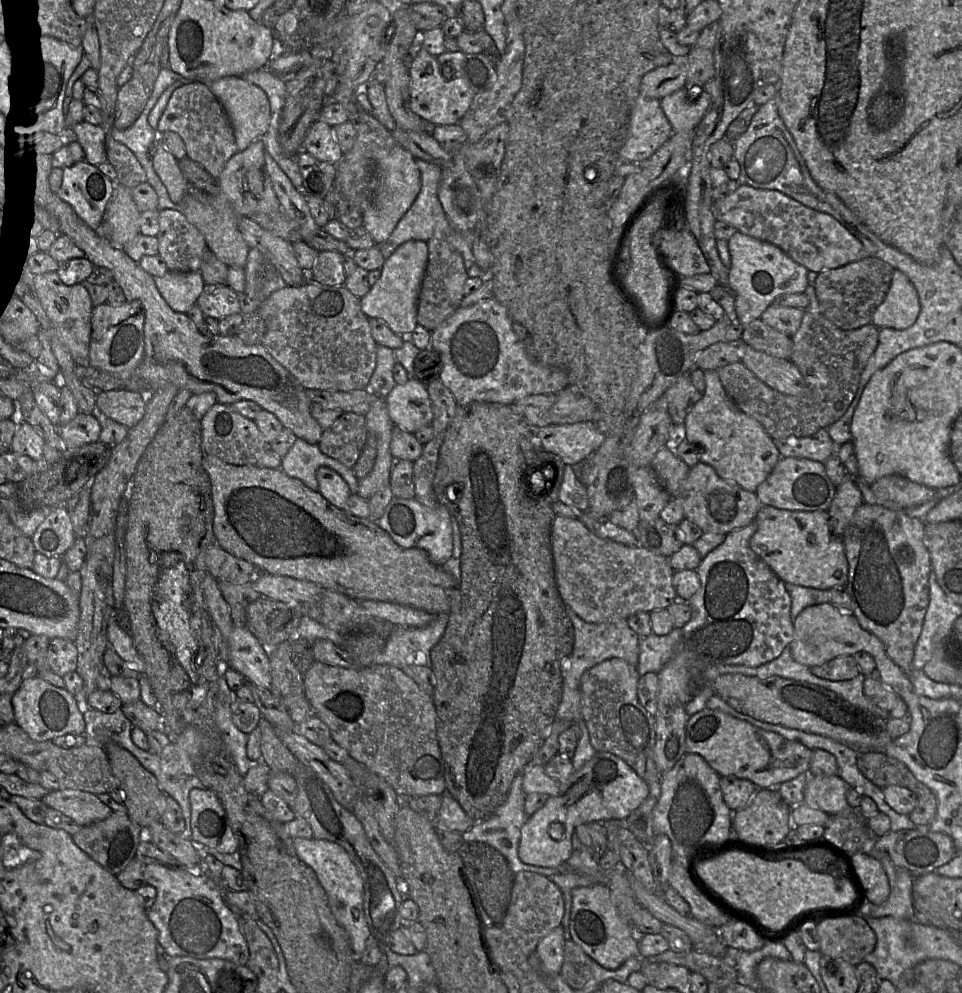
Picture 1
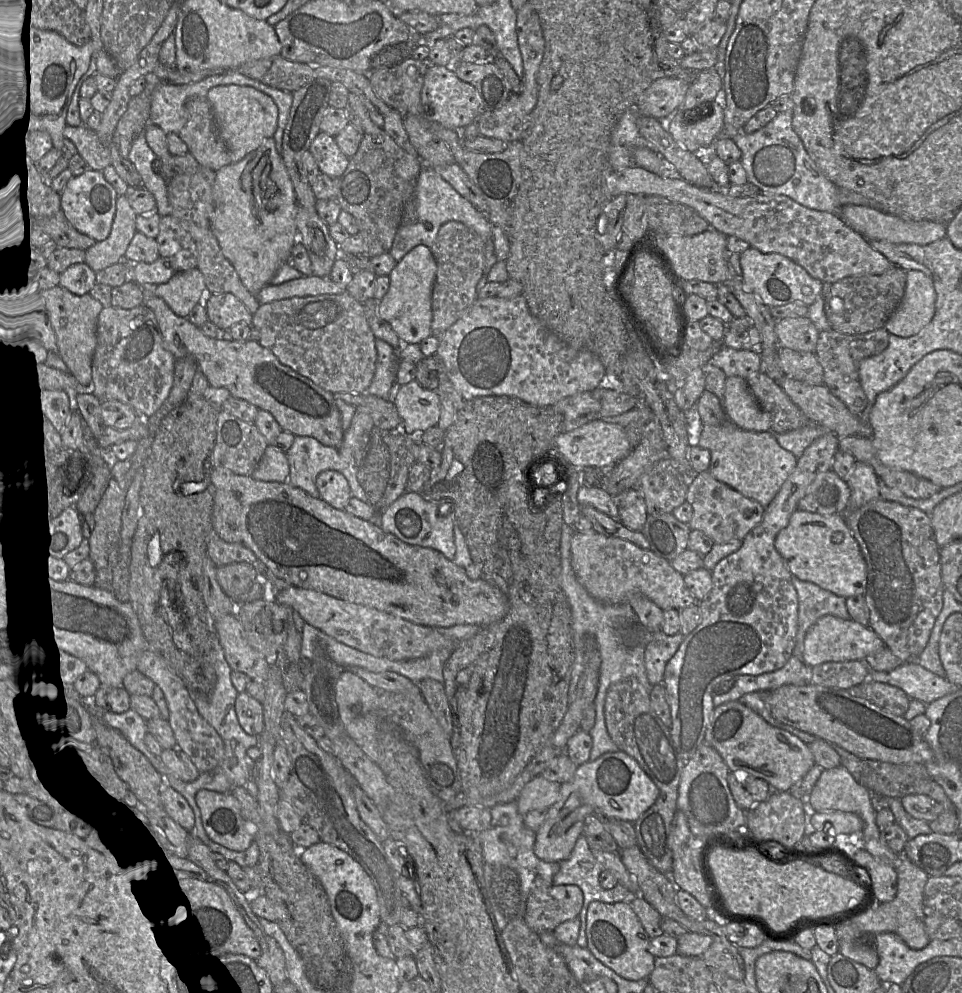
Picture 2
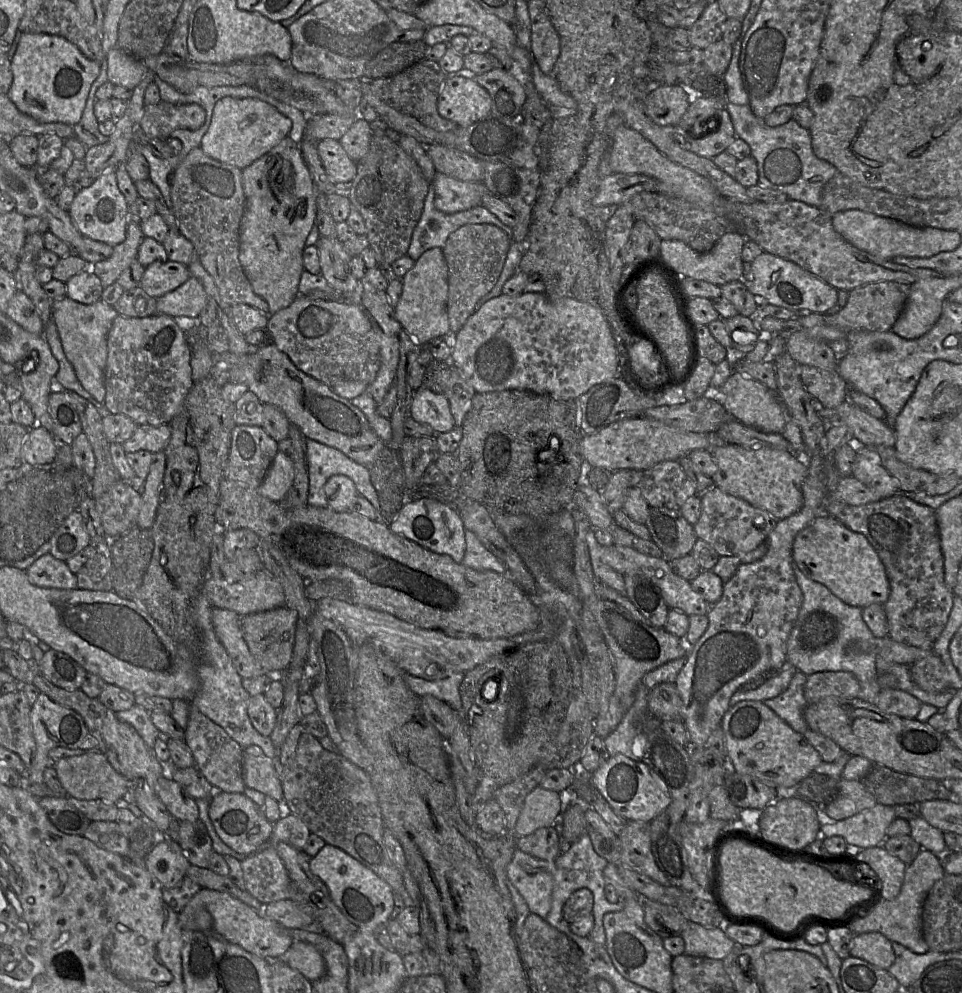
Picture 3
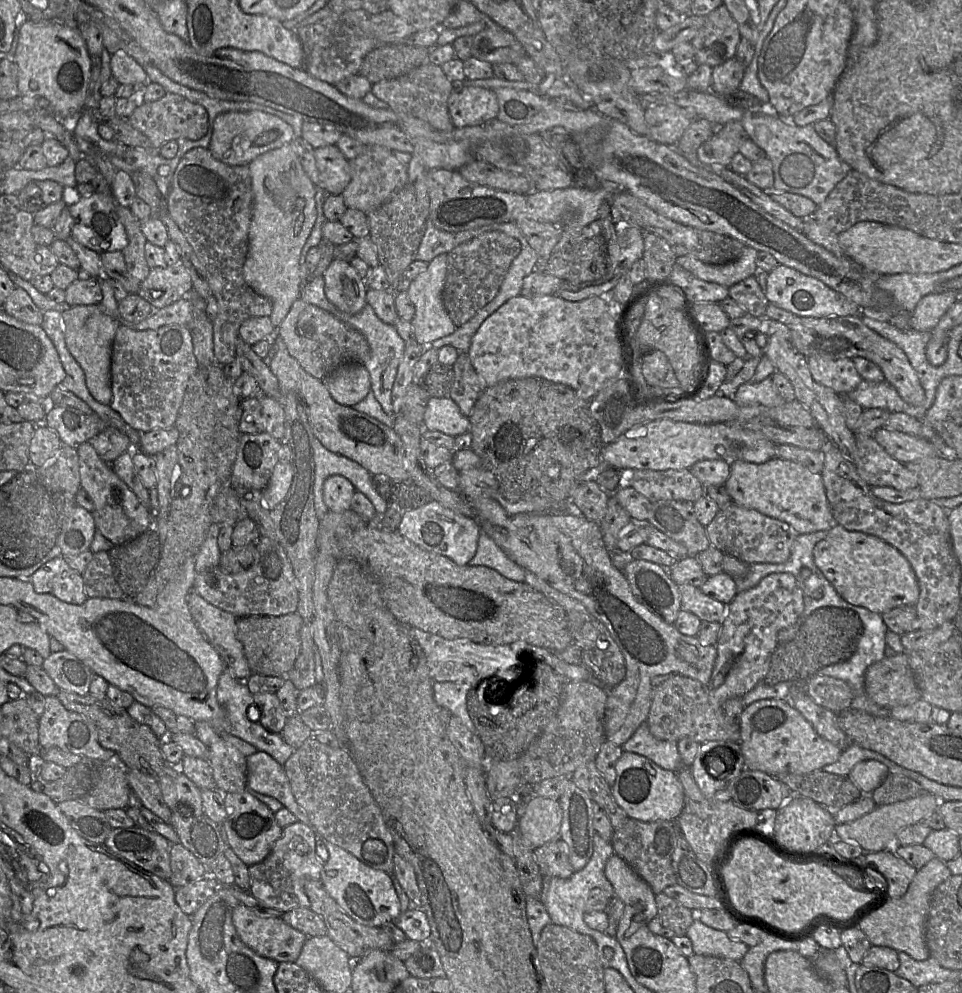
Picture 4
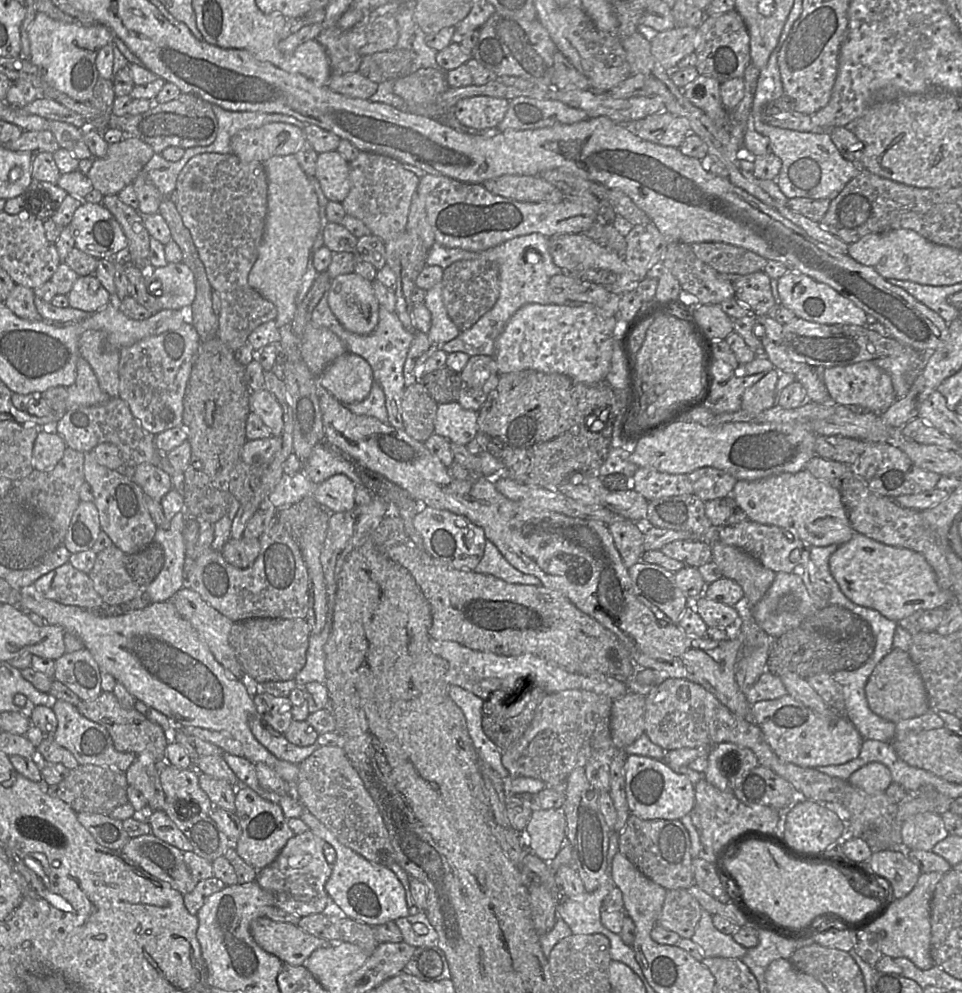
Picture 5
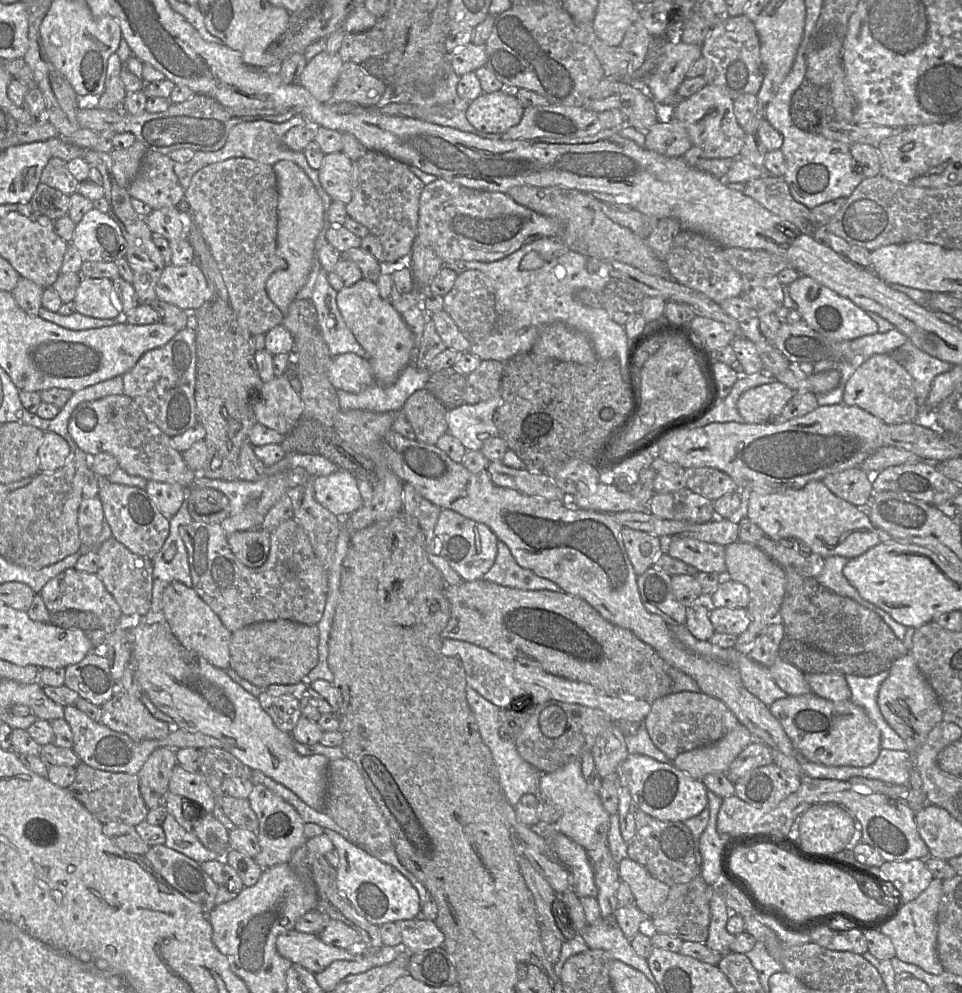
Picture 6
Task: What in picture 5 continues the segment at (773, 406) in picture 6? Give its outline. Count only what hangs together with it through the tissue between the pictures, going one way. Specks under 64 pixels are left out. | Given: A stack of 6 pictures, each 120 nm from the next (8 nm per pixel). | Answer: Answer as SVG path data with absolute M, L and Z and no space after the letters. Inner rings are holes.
M775 367L747 388L742 395L741 409L749 415L757 415L777 404L778 379L779 370Z

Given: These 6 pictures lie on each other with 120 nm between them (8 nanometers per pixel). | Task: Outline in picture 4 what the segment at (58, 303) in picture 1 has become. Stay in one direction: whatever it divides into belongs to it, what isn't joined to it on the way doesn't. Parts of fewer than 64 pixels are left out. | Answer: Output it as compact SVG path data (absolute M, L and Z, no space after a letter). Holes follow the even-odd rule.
M95 304L69 307L62 312L62 322L66 347L81 366L85 375L86 386L91 396L97 402L109 405L112 400L112 344L121 321L106 314L99 304Z

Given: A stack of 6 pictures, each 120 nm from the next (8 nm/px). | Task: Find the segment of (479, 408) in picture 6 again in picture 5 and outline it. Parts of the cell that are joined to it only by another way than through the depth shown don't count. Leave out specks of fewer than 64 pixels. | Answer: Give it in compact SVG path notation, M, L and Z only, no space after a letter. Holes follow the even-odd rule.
M457 402L440 404L437 408L434 434L466 446L478 434L477 419L477 411L466 410Z

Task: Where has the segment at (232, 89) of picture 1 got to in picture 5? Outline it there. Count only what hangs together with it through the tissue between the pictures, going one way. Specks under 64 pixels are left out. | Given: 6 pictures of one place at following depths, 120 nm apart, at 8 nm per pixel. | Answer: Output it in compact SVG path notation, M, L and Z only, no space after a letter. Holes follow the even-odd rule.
M270 122L254 129L244 129L232 136L231 153L245 162L264 162L272 156L295 155L305 142L303 129L283 122Z

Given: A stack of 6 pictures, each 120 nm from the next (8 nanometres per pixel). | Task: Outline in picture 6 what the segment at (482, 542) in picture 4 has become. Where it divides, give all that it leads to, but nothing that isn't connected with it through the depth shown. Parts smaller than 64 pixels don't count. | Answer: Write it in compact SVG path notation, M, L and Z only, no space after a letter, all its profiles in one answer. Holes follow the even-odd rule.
M501 541L497 543L495 562L482 579L500 586L524 591L562 592L561 588L554 582L519 566L508 546Z

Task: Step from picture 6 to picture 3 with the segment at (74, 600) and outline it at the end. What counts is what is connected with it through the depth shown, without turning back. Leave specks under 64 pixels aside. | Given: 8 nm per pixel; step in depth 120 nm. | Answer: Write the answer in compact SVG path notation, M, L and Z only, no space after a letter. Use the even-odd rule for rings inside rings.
M44 554L27 570L30 582L41 588L61 590L77 589L76 574L72 573L66 562Z

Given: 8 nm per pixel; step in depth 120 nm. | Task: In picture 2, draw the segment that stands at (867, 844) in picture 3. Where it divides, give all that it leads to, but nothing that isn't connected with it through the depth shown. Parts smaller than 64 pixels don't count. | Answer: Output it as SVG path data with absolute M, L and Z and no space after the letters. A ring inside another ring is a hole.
M809 812L809 823L817 831L826 831L830 835L855 834L862 830L863 821L851 812Z

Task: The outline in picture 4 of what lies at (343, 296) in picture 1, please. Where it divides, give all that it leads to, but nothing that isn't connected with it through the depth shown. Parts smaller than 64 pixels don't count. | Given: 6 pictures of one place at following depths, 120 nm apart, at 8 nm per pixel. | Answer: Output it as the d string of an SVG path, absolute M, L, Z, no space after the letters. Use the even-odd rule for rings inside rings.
M300 297L293 303L289 313L276 329L289 354L311 376L324 380L333 370L345 363L363 364L370 356L365 337L346 325L331 313L303 301Z

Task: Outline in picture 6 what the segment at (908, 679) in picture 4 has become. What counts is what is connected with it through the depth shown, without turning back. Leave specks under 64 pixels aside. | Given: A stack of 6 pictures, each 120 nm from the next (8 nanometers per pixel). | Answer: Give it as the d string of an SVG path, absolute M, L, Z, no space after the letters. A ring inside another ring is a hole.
M911 653L893 661L887 678L879 688L877 703L883 718L906 742L911 755L923 744L932 728L943 721L944 710L937 695Z

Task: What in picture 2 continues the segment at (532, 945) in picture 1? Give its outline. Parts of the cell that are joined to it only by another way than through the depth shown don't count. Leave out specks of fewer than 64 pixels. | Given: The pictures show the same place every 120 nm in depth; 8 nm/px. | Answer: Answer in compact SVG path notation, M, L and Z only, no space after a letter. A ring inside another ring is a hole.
M576 885L535 886L527 897L523 919L540 935L579 918L583 904L583 891Z

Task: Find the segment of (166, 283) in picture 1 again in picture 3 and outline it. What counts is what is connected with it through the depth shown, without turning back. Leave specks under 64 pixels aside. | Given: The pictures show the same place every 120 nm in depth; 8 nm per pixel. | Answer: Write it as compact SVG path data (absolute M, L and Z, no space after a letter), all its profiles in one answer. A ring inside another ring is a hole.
M190 276L186 282L173 291L156 299L155 314L174 318L186 333L191 332L194 323L207 302L207 295L200 281Z

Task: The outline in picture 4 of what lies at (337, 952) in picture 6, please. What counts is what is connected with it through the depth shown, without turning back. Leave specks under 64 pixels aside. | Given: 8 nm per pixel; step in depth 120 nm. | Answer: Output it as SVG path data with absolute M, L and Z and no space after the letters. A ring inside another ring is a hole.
M238 904L234 908L232 920L238 936L247 947L256 954L277 963L295 962L308 939L307 935L285 923L282 918L260 916L243 904Z

